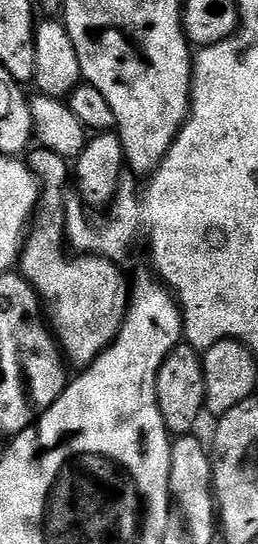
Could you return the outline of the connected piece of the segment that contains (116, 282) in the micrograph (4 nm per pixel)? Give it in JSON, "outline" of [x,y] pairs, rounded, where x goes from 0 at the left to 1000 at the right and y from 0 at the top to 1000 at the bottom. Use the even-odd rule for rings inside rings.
{"outline":[[[124,270],[105,276],[101,301],[112,314],[140,320],[159,349],[93,456],[78,461],[70,500],[155,544],[202,616],[252,665],[267,673],[337,675],[442,631],[481,581],[496,577],[504,524],[481,518],[453,482],[422,480],[415,472],[283,469],[271,463],[248,410],[248,338],[271,333],[271,303],[252,289],[190,274]]]}

